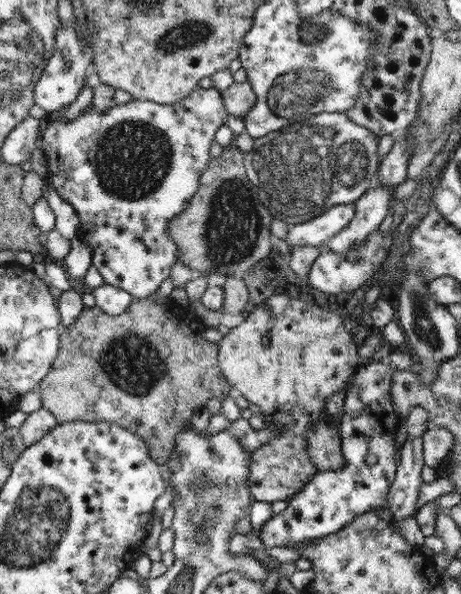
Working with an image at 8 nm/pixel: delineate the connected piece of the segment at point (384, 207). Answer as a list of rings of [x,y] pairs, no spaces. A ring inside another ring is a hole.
[[[380,185],[374,192],[362,194],[355,202],[356,215],[353,222],[327,243],[322,251],[346,254],[349,249],[365,243],[388,214],[388,203],[393,191],[391,185]]]

